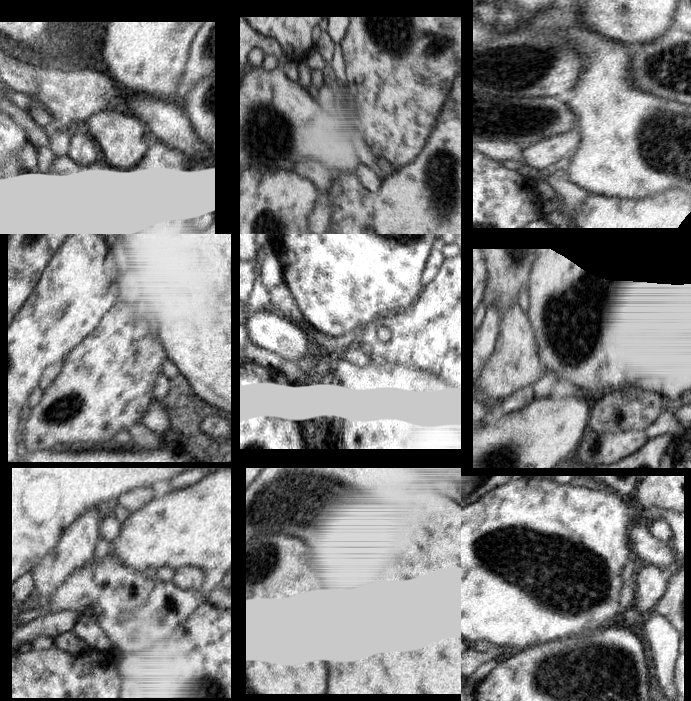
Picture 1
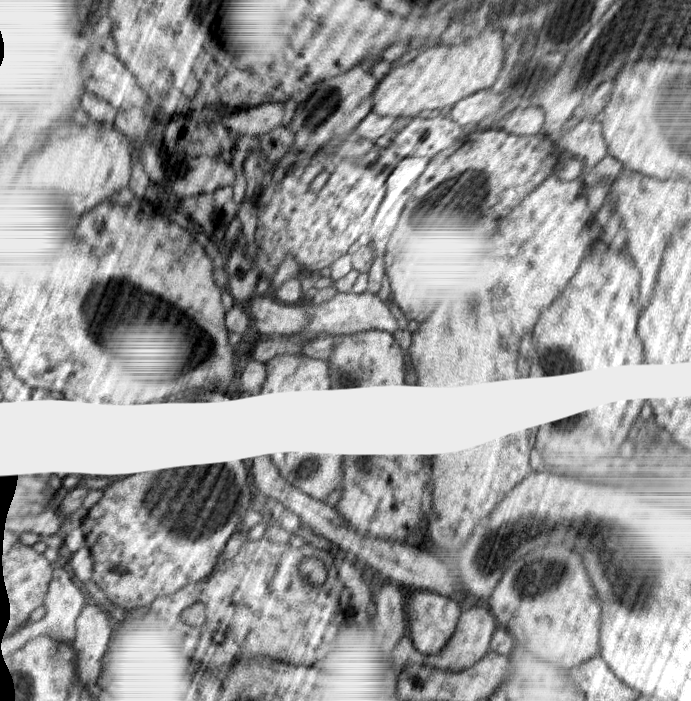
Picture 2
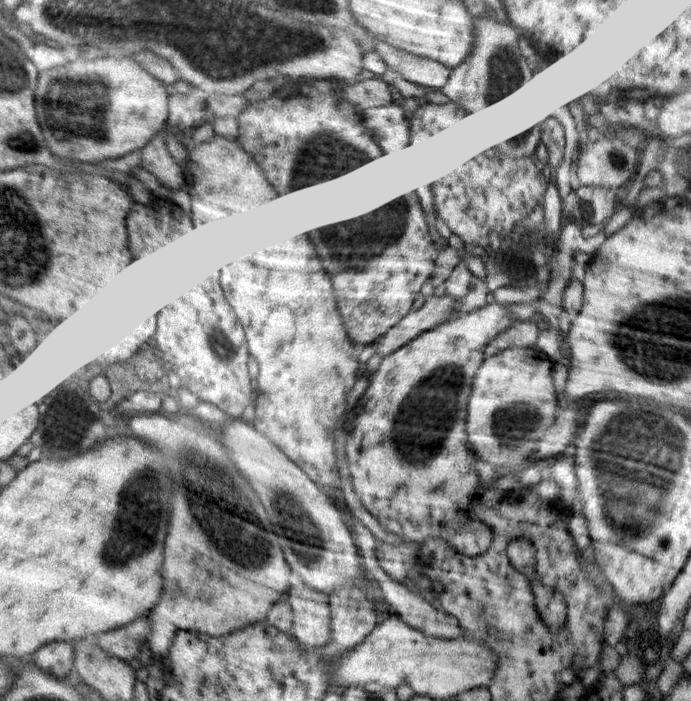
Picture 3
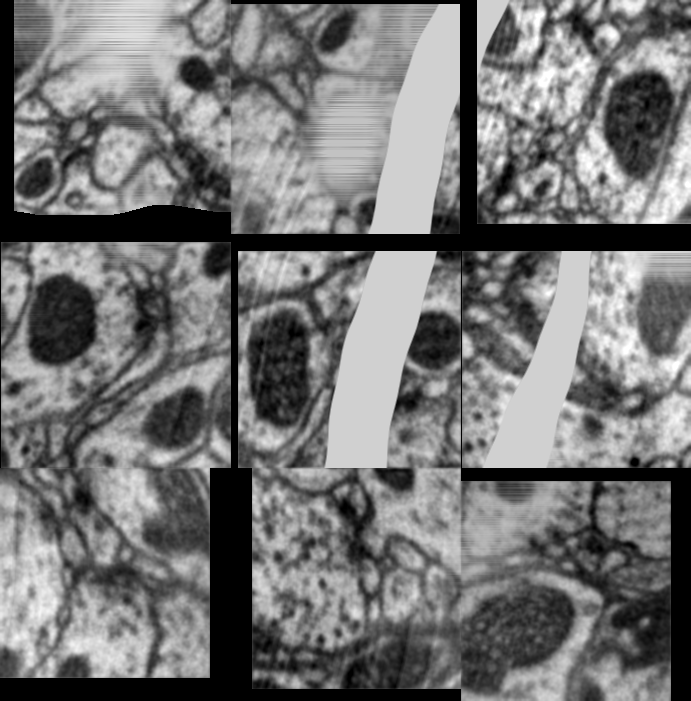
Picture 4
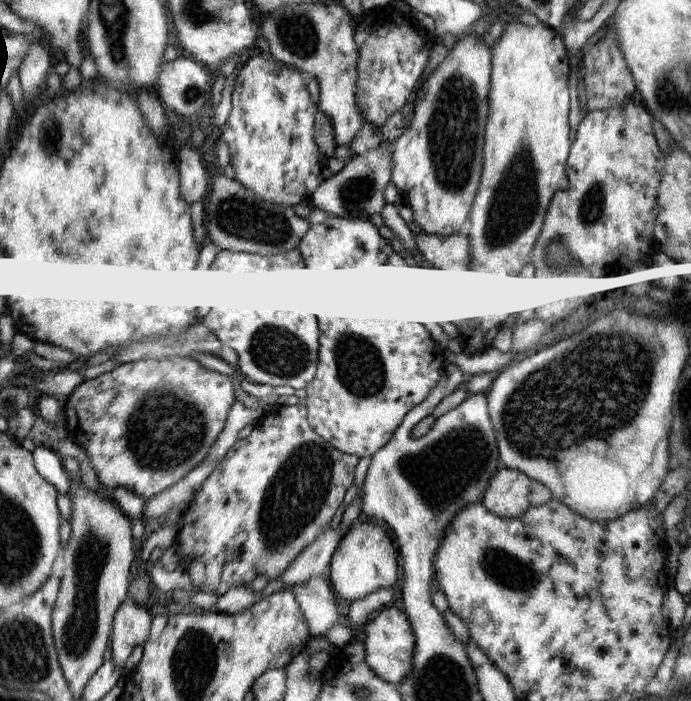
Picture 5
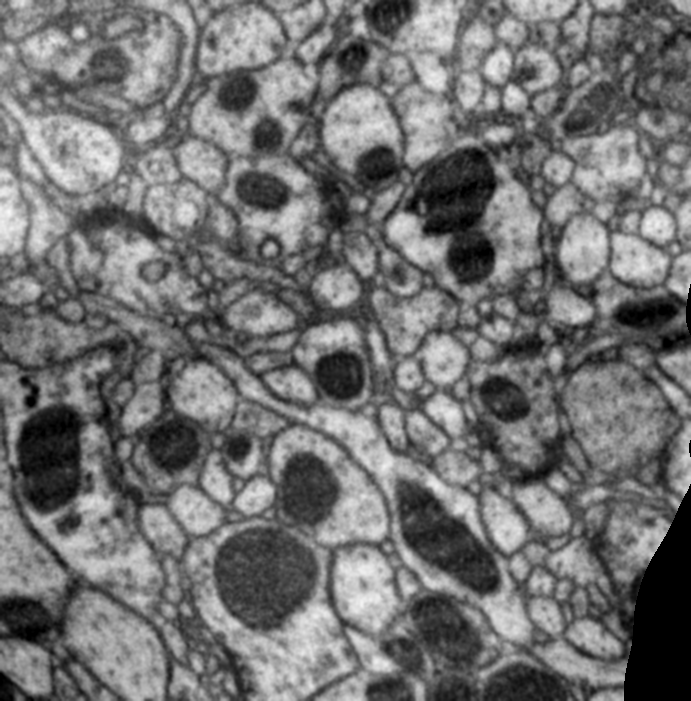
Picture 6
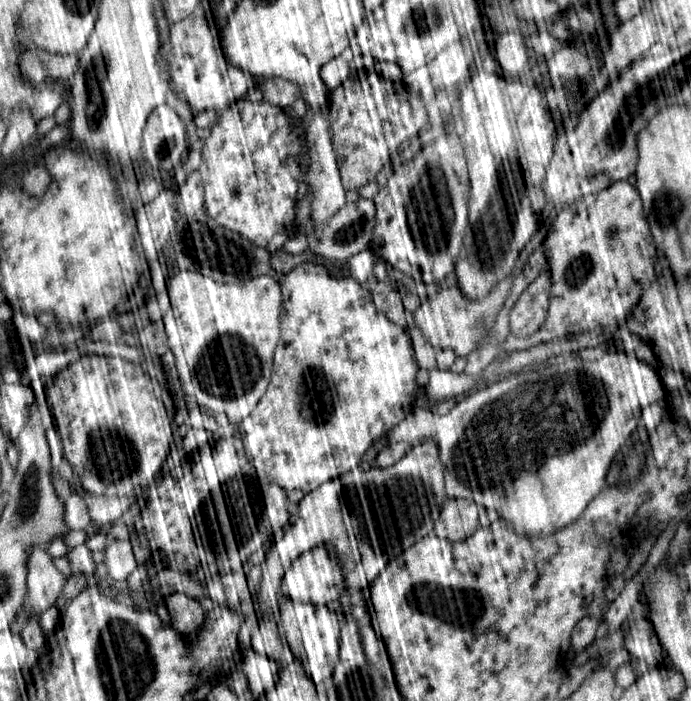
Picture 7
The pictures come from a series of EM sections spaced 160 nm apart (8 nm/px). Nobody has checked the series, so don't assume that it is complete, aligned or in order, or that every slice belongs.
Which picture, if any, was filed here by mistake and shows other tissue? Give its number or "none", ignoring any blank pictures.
6

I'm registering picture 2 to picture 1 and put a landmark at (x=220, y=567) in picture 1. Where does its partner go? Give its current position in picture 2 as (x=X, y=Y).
(x=483, y=98)

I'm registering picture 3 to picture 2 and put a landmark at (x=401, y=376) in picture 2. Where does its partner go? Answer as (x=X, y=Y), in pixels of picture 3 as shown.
(x=373, y=403)

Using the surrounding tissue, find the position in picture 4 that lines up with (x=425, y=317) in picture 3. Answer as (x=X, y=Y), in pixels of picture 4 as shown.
(x=568, y=216)

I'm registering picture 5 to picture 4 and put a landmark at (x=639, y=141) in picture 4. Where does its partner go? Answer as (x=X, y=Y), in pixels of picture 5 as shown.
(x=458, y=140)

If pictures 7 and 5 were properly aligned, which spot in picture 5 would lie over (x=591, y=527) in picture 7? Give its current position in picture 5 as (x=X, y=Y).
(x=658, y=488)

